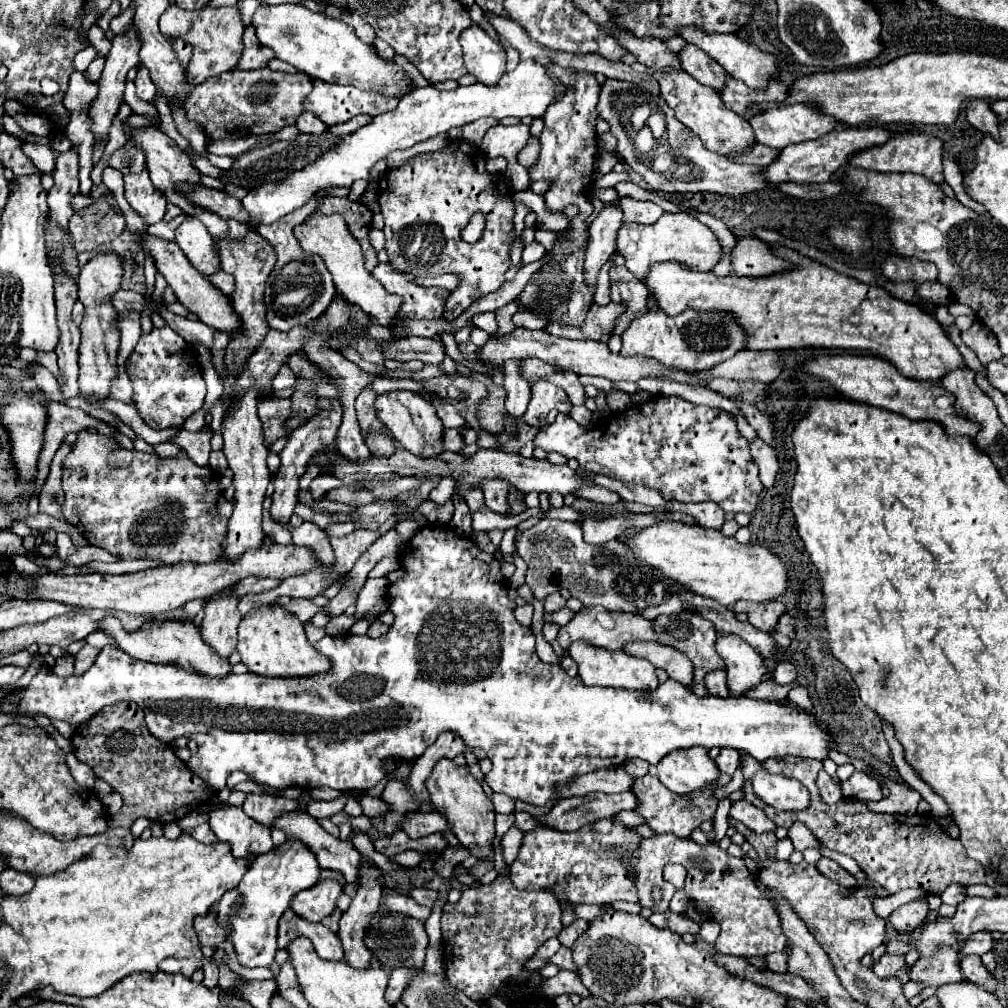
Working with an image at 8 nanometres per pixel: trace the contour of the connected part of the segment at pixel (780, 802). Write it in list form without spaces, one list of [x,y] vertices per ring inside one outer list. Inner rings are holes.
[[[758,772],[754,776],[754,792],[776,810],[804,810],[810,800],[806,787],[782,774],[772,776],[768,772]]]

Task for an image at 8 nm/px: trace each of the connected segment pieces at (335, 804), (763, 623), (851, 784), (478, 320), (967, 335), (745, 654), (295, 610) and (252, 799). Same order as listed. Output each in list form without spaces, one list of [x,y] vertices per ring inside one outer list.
[[[304,792],[304,798],[306,798],[306,810],[314,816],[314,818],[332,818],[334,814],[338,814],[342,808],[344,808],[344,804],[346,804],[346,800],[348,800],[348,796],[346,794],[342,794],[342,796],[338,796],[338,798],[334,798],[334,800],[330,800],[330,802],[310,802],[310,796],[308,796],[308,792]]]
[[[780,600],[772,602],[760,602],[760,604],[750,604],[750,602],[736,602],[734,612],[746,612],[748,622],[764,632],[772,632],[776,620],[780,614],[786,612],[786,606]]]
[[[854,772],[846,782],[842,782],[842,794],[846,798],[858,798],[858,800],[880,800],[880,784],[870,778],[864,772]]]
[[[482,312],[482,314],[474,314],[472,318],[474,326],[486,330],[488,334],[496,334],[498,330],[498,324],[496,324],[496,314],[494,312]]]
[[[974,322],[970,330],[962,332],[962,342],[976,352],[978,360],[986,366],[992,360],[1000,360],[1002,352],[998,348],[998,340],[982,322]]]
[[[720,634],[716,640],[716,652],[726,662],[728,688],[734,694],[744,694],[768,674],[764,658],[740,636]]]
[[[292,600],[288,606],[286,606],[286,610],[290,610],[292,614],[296,614],[298,618],[300,618],[300,622],[306,622],[306,620],[310,620],[318,610],[322,610],[324,612],[324,608],[318,608],[318,606],[314,606],[310,600]]]
[[[246,794],[246,800],[242,804],[242,810],[254,818],[260,824],[272,826],[274,818],[280,812],[294,810],[298,806],[298,800],[288,800],[288,798],[274,798],[268,794]]]

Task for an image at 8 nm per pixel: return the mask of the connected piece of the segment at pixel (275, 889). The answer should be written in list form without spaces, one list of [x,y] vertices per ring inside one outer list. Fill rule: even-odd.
[[[286,840],[278,848],[260,854],[248,872],[244,874],[242,882],[228,890],[220,904],[218,904],[218,914],[216,922],[220,926],[226,926],[230,932],[226,936],[226,942],[232,942],[238,962],[248,968],[256,966],[270,966],[274,962],[274,954],[278,952],[278,920],[284,914],[284,910],[290,908],[292,898],[314,886],[320,876],[320,866],[314,858],[314,854],[304,846],[302,842],[292,842]]]

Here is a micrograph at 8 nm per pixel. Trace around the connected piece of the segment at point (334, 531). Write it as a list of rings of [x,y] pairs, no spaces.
[[[332,522],[332,524],[328,524],[326,528],[324,528],[324,532],[328,534],[328,536],[346,536],[346,534],[350,534],[354,530],[354,524],[352,522]]]

